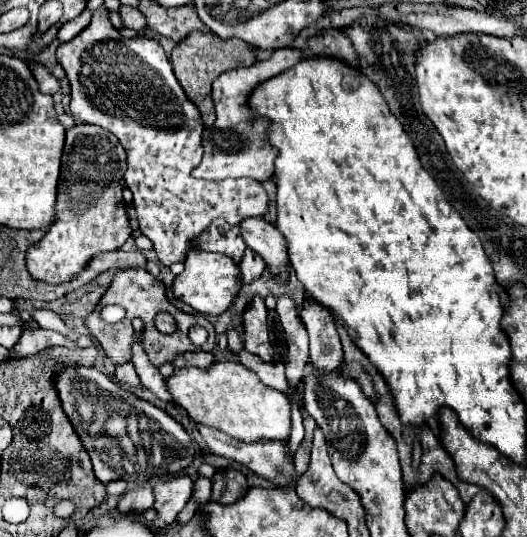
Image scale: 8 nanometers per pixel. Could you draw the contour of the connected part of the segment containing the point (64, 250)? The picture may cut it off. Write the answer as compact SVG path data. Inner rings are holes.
M77 123L67 129L57 187L57 221L49 227L47 235L27 251L27 269L37 281L67 281L79 273L95 253L115 251L131 237L121 197L121 177L125 169L125 149L111 131L87 123Z

